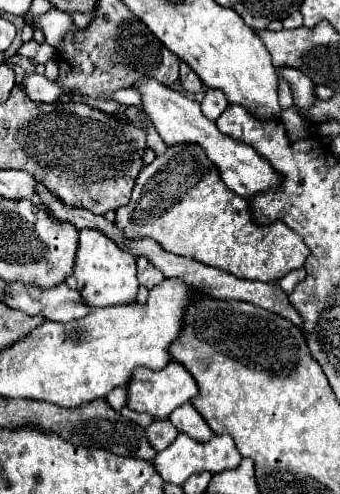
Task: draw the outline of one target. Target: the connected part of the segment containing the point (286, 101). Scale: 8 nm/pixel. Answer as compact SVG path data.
M280 78L280 90L278 90L278 94L280 94L280 108L282 108L282 110L286 110L286 108L294 108L294 110L298 112L298 106L292 102L290 86L288 86L288 82L284 82L282 78Z

